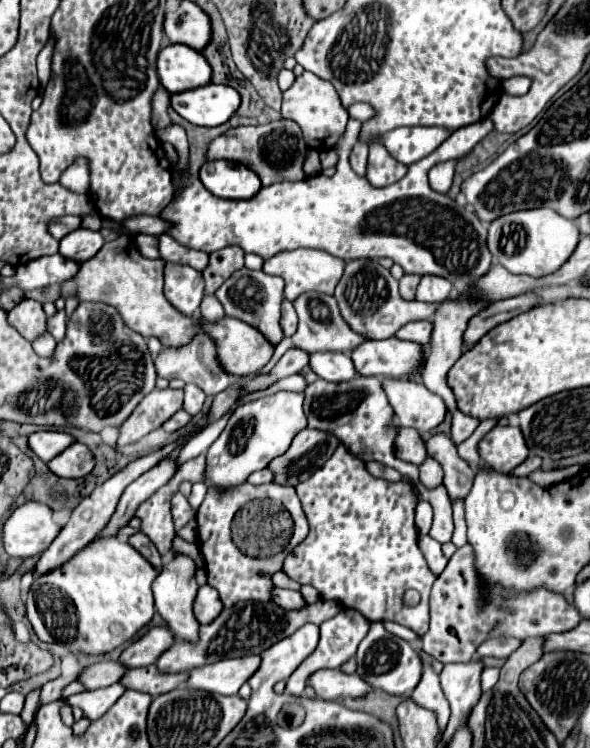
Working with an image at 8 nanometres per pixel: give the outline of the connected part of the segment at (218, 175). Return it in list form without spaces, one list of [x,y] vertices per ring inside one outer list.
[[[207,161],[199,171],[201,183],[223,199],[253,199],[263,187],[259,177],[245,165],[233,161]]]

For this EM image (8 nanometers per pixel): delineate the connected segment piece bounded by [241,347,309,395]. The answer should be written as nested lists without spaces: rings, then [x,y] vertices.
[[[291,347],[291,349],[279,359],[279,363],[273,367],[271,373],[261,375],[261,377],[257,377],[255,381],[247,383],[245,389],[241,391],[241,395],[249,393],[249,391],[255,391],[255,389],[265,389],[265,387],[269,387],[271,383],[275,383],[277,379],[283,379],[283,377],[289,377],[289,375],[293,375],[293,373],[299,373],[305,365],[309,365],[309,353],[307,353],[307,351],[301,351],[299,347]]]

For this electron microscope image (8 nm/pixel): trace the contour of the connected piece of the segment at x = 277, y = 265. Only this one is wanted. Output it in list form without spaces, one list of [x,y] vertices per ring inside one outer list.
[[[297,249],[297,251],[281,251],[263,263],[263,271],[269,275],[279,275],[285,281],[285,293],[283,297],[287,301],[295,301],[305,291],[323,291],[327,295],[333,295],[335,285],[341,279],[343,261],[325,253],[325,251],[309,251],[309,249]]]

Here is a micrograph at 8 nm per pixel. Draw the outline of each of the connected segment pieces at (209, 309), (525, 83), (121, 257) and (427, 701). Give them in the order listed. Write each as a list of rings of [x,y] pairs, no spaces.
[[[209,295],[209,297],[203,299],[203,303],[201,303],[201,315],[205,315],[205,319],[209,323],[215,323],[215,321],[219,321],[219,319],[225,317],[225,311],[223,311],[223,307],[217,301],[215,295]]]
[[[511,77],[503,81],[503,89],[507,95],[525,95],[531,87],[531,79],[529,77]]]
[[[119,235],[115,241],[105,243],[101,251],[93,259],[89,259],[89,263],[83,263],[83,267],[77,271],[73,279],[67,279],[61,283],[61,297],[67,299],[75,295],[79,303],[99,301],[99,303],[111,305],[117,309],[125,325],[141,333],[143,337],[155,335],[161,339],[163,345],[185,343],[185,339],[193,335],[193,323],[197,319],[181,315],[165,299],[163,267],[165,267],[165,261],[143,257],[131,239]]]
[[[425,667],[423,677],[421,677],[419,685],[413,689],[411,697],[421,707],[431,709],[431,711],[437,713],[437,723],[439,723],[439,727],[443,731],[445,723],[449,721],[449,703],[447,703],[443,691],[439,687],[439,675],[431,667]]]

